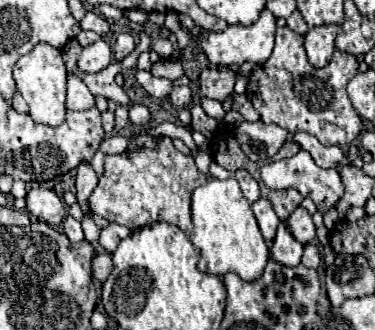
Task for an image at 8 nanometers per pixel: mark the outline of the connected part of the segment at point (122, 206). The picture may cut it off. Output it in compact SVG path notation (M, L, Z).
M160 137L154 149L138 147L122 155L106 155L104 175L100 177L98 187L90 195L88 203L96 215L124 225L130 231L154 221L166 221L190 235L190 193L206 181L208 177L196 169L192 155L176 151L170 137Z

